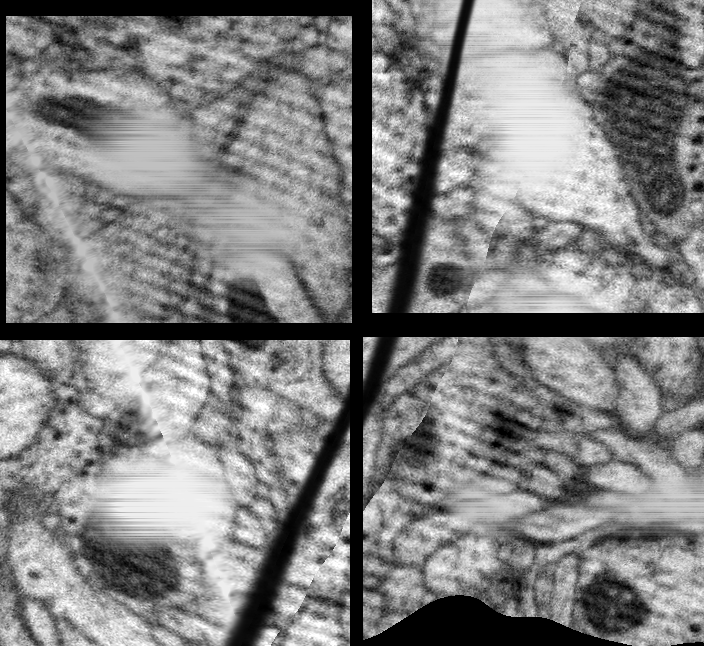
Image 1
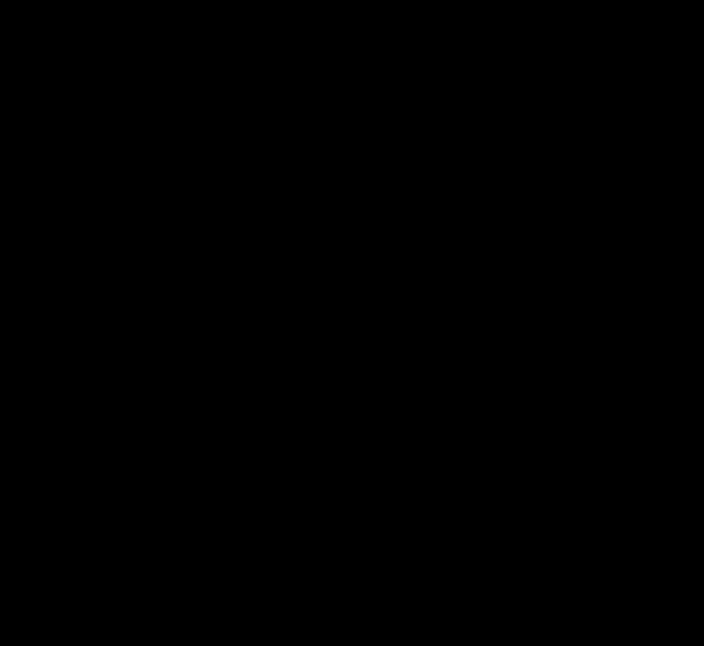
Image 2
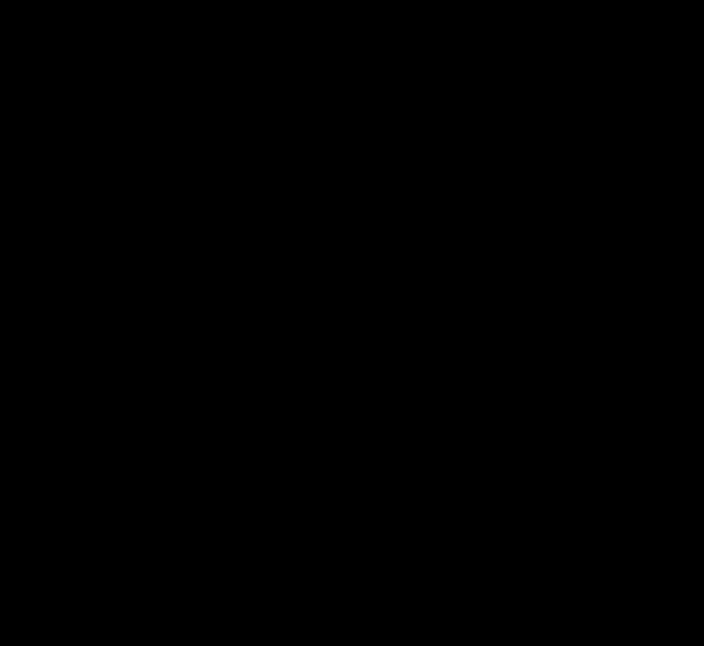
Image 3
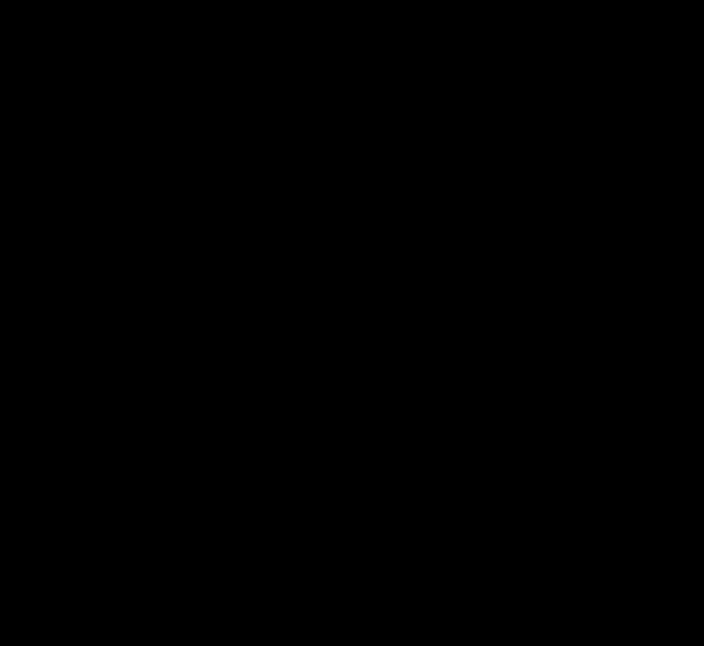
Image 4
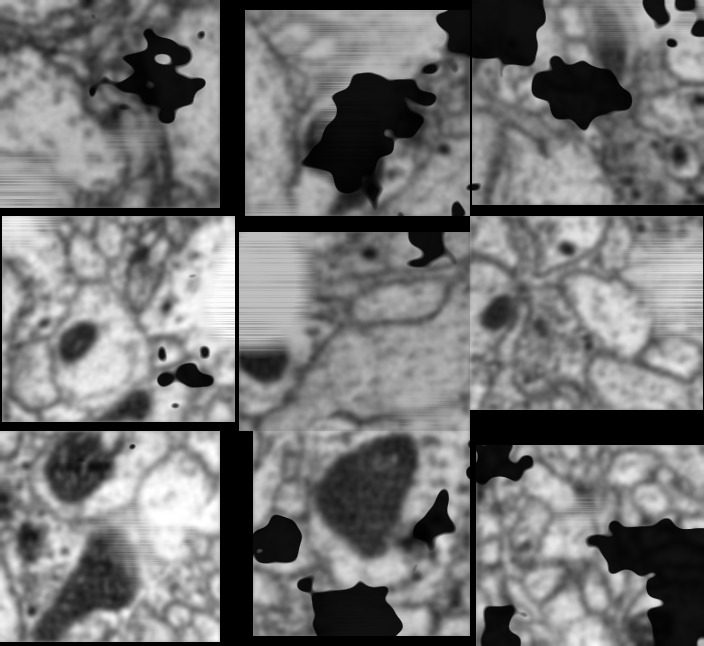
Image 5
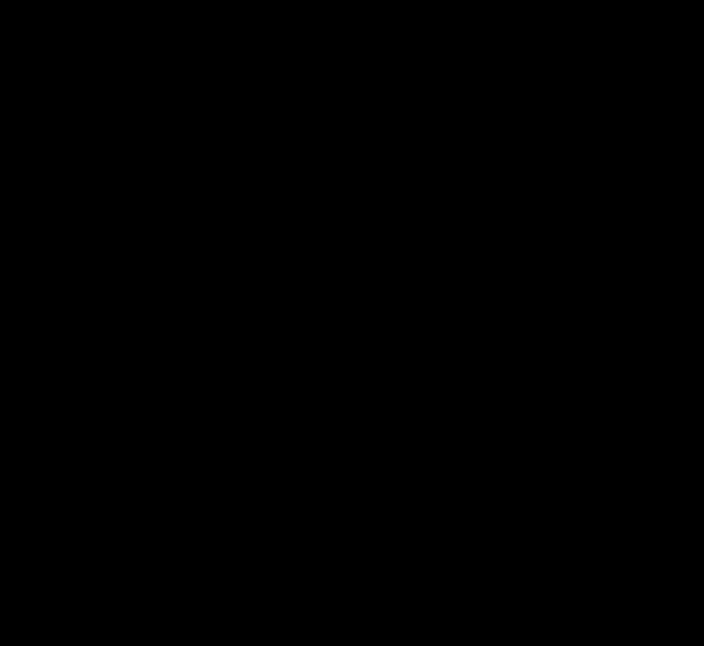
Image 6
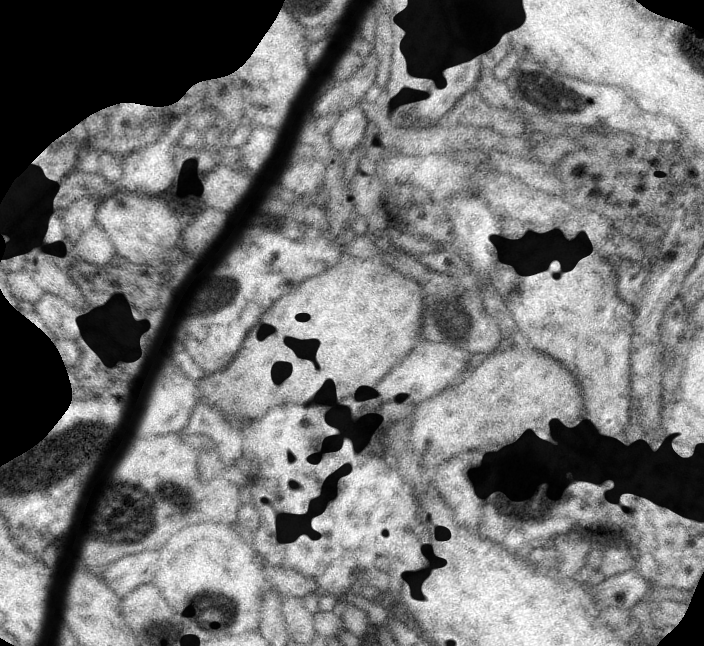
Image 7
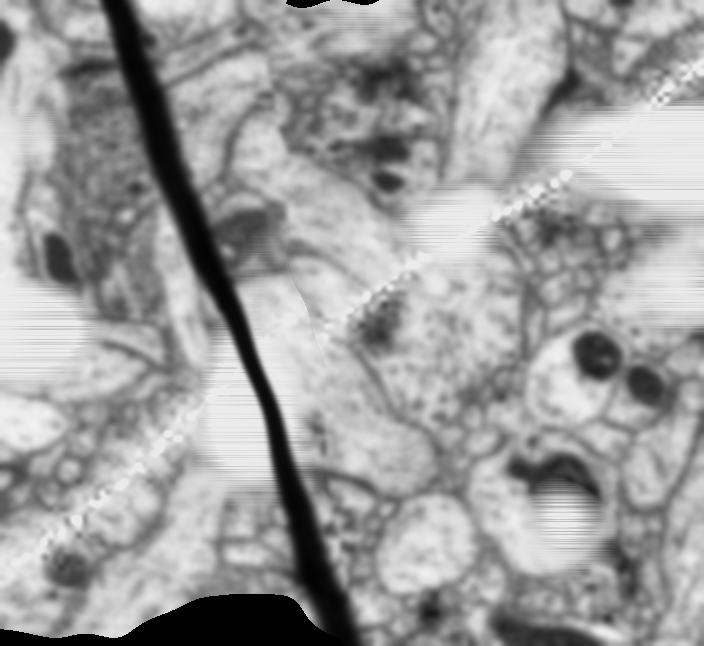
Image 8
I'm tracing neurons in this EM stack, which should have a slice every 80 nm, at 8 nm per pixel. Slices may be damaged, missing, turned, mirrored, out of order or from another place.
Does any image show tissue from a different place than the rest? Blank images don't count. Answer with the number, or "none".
none

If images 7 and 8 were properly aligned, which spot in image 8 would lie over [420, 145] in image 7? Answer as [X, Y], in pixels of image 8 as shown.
[167, 326]

